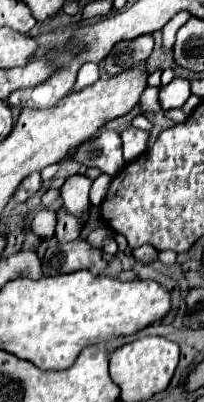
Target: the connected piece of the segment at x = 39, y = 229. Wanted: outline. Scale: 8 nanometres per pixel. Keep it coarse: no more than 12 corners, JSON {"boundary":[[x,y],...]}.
{"boundary":[[40,209],[28,217],[30,233],[52,239],[58,213]]}

